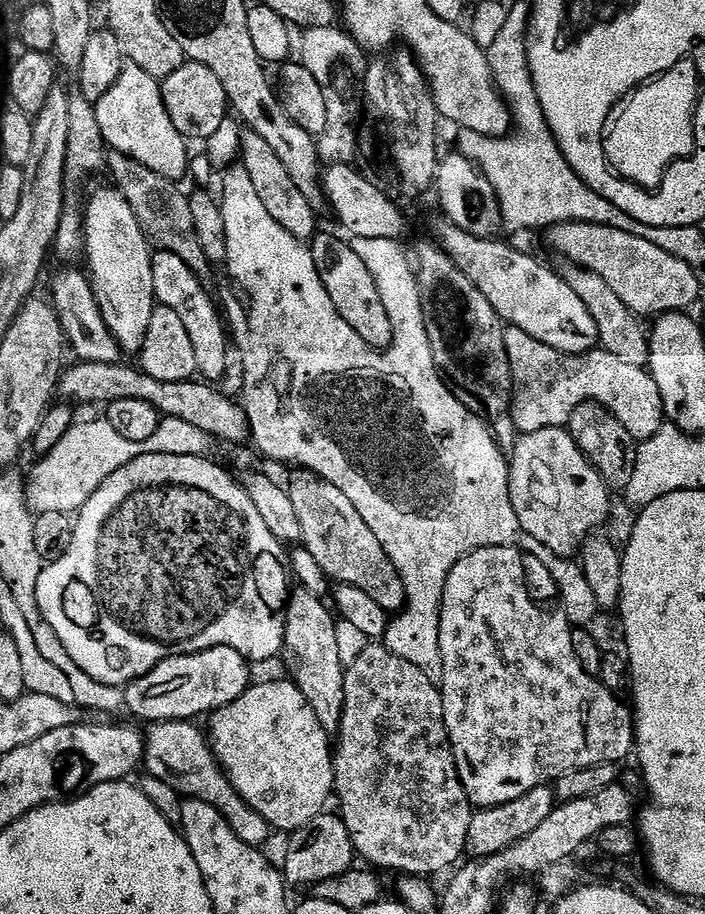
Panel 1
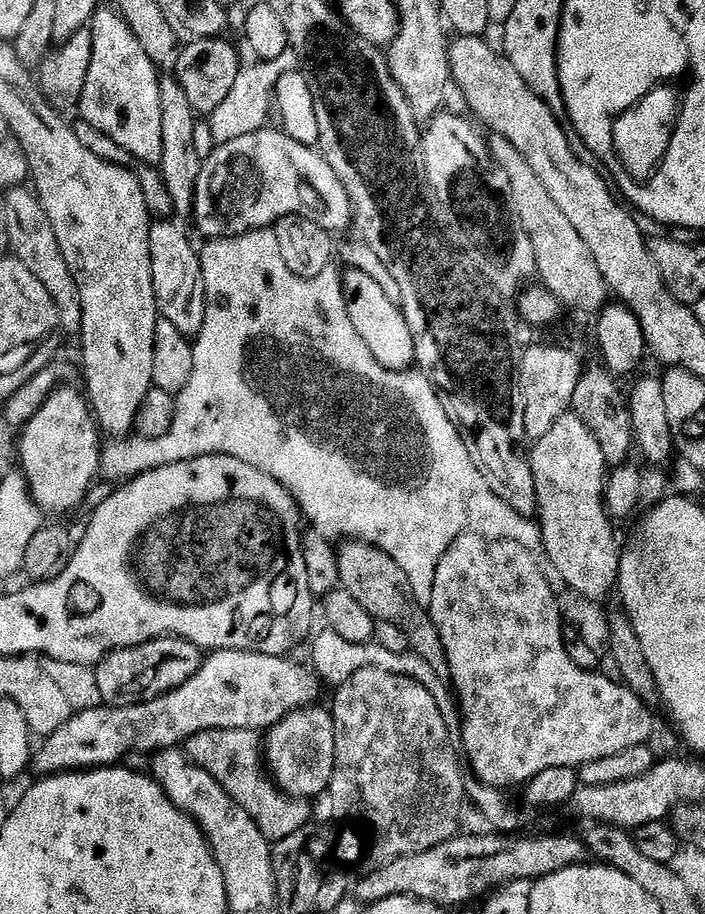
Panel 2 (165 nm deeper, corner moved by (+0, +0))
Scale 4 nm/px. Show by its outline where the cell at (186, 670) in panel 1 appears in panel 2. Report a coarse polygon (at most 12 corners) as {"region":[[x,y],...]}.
{"region":[[165,636],[110,652],[94,671],[104,704],[145,704],[205,659]]}

